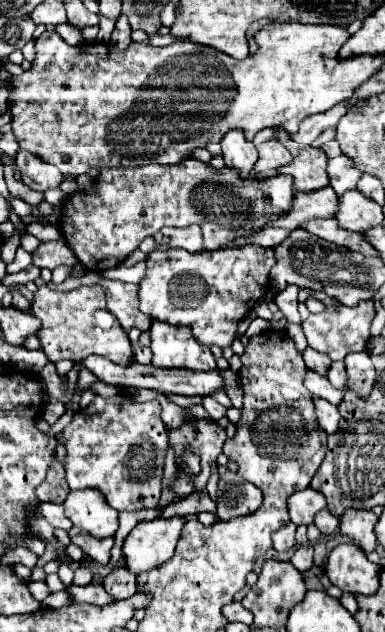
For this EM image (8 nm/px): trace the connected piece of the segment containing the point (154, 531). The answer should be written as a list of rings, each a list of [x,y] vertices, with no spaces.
[[[156,517],[152,521],[138,523],[122,547],[128,561],[128,571],[138,575],[168,561],[174,553],[184,523],[186,517]]]

